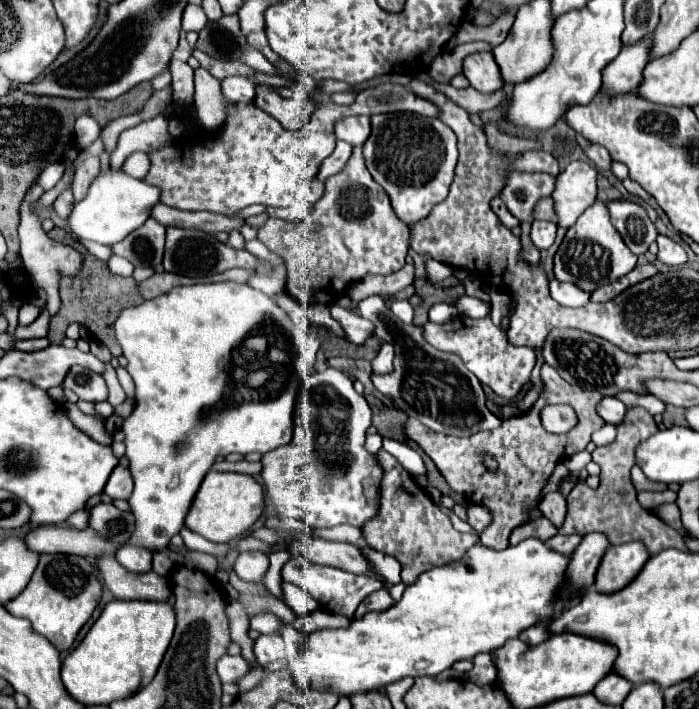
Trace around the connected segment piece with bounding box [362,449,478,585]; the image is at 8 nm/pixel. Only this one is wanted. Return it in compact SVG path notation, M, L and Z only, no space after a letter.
M384 449L378 451L380 465L384 467L382 491L380 491L380 513L376 519L362 527L368 545L376 551L396 557L402 565L402 581L406 585L414 583L420 573L430 571L436 565L452 563L462 559L478 537L472 533L460 533L452 527L450 517L444 515L424 493L424 489L414 481L414 477Z

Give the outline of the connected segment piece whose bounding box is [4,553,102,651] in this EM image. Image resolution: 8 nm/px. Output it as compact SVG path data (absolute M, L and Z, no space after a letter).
M40 555L40 563L26 585L26 589L4 607L32 623L34 631L44 635L58 651L66 651L78 637L82 625L92 617L102 597L102 583L98 579L98 569L84 557L76 555Z

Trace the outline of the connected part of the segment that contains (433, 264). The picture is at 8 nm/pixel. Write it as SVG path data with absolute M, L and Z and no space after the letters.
M432 258L426 260L427 275L431 276L433 280L441 281L446 277L452 275L452 268L442 262L436 261Z

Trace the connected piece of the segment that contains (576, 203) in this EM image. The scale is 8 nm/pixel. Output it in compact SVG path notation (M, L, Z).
M572 161L564 173L556 177L556 189L552 193L560 227L572 227L584 209L596 199L596 167L586 161Z

